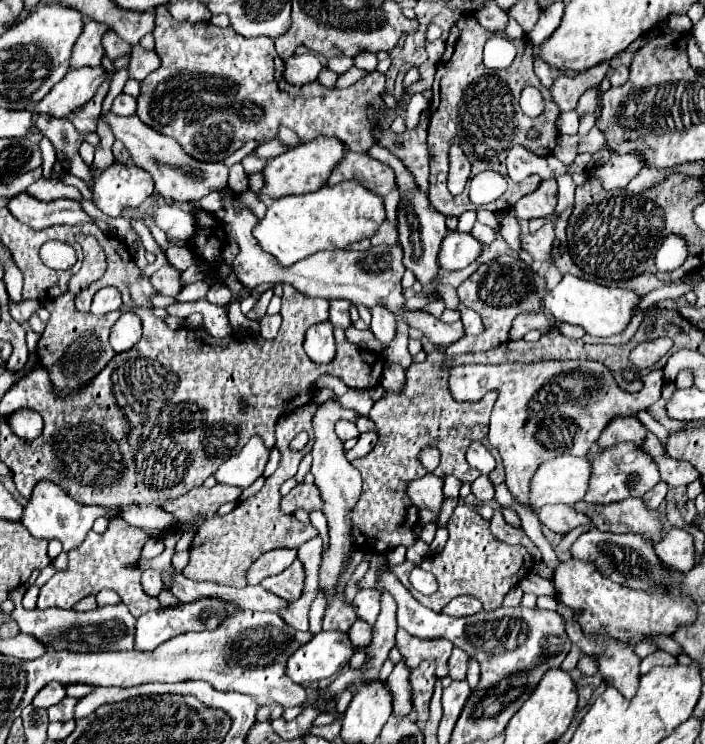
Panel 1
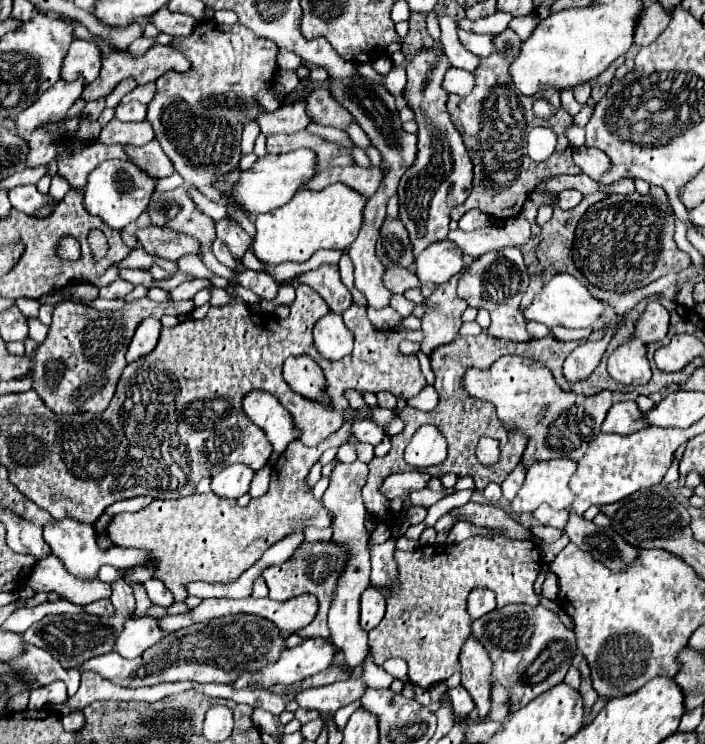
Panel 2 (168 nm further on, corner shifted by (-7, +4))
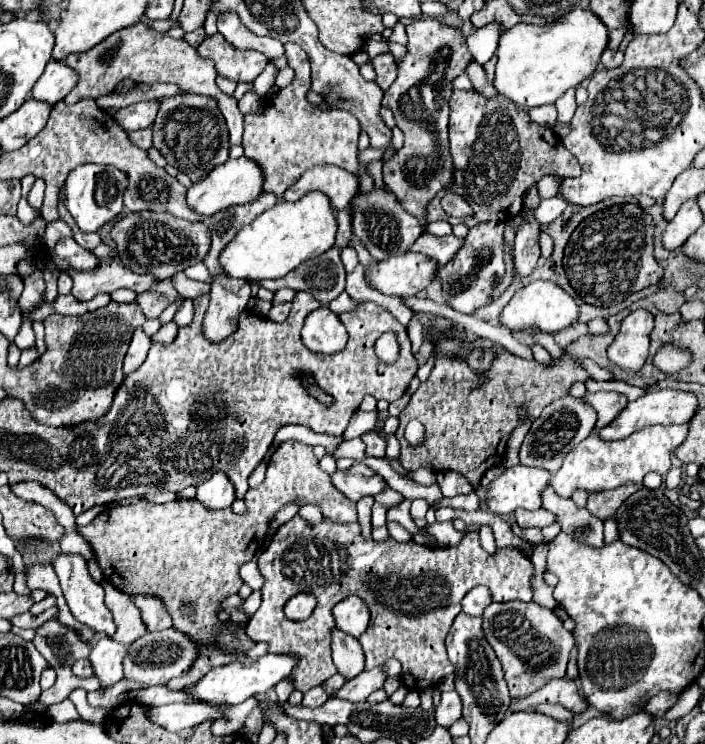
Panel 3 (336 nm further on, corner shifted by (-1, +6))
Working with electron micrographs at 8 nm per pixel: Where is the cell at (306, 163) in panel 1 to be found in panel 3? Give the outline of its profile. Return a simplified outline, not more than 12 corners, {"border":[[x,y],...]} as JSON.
{"border":[[245,156],[187,188],[193,212],[213,216],[255,200],[261,168]]}

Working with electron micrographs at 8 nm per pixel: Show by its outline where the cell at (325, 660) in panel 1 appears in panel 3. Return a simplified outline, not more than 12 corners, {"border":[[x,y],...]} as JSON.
{"border":[[239,656],[185,688],[189,700],[241,704],[285,680],[293,656]]}

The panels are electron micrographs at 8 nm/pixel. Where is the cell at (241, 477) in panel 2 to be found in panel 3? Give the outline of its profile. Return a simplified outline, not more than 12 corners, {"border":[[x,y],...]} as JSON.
{"border":[[215,472],[195,496],[207,510],[229,508],[235,488]]}

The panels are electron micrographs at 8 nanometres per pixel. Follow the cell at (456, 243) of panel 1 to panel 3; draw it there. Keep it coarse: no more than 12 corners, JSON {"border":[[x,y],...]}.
{"border":[[405,252],[371,264],[365,280],[407,298],[433,282],[435,260]]}

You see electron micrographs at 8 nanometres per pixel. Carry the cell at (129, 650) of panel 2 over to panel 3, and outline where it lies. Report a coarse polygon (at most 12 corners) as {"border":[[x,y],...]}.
{"border":[[101,636],[89,654],[101,690],[123,678],[127,646]]}

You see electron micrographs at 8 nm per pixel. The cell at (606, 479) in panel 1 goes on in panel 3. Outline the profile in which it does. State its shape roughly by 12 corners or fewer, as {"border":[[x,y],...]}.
{"border":[[649,426],[623,440],[597,432],[563,460],[551,486],[613,490],[667,474],[683,426]]}

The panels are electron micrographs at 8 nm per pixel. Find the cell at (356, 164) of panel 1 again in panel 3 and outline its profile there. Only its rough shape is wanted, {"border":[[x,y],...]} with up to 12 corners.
{"border":[[337,166],[307,170],[283,194],[285,202],[317,190],[331,210],[345,210],[359,180]]}

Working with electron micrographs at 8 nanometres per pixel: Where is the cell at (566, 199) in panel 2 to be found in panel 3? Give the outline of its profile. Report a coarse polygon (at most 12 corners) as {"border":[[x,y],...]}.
{"border":[[559,196],[543,200],[535,210],[541,226],[551,224],[567,208]]}

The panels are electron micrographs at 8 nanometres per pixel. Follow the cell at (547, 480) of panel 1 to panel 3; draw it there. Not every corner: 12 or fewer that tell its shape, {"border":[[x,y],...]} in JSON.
{"border":[[513,466],[487,488],[493,514],[541,508],[551,472]]}

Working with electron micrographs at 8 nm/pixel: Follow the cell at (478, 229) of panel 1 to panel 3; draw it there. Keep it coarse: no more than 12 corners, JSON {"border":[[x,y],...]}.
{"border":[[421,234],[409,252],[447,264],[463,238]]}

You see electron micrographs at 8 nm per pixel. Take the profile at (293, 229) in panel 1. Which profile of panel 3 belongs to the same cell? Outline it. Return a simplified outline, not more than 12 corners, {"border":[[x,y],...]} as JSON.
{"border":[[321,192],[273,208],[221,250],[233,278],[281,278],[335,244]]}

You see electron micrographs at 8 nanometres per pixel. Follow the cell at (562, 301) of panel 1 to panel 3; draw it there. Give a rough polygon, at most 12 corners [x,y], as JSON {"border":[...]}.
{"border":[[549,280],[519,288],[501,310],[511,332],[559,332],[579,306]]}

